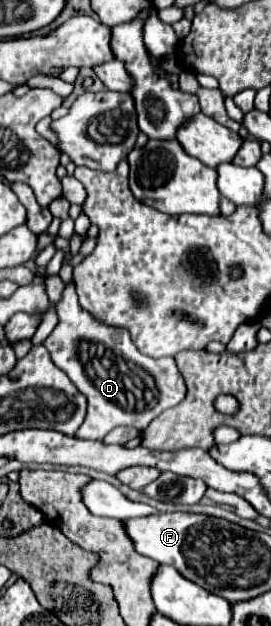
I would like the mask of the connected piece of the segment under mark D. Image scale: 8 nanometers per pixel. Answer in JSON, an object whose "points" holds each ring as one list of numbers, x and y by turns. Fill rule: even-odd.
{"points":[[74,283,66,285,60,301,54,307,58,315,58,325,44,339,44,347,50,351,52,361,60,369,64,369,70,381,88,399,88,415,82,427,78,429,76,437,104,439,104,435,108,435,118,425,132,425,138,431,142,431,156,415,160,415,168,407,176,407,184,399,186,387,174,357,152,359,140,353,132,343,130,331,126,327,106,325,80,307],[136,373,150,375,154,387,146,383,136,385]]}

